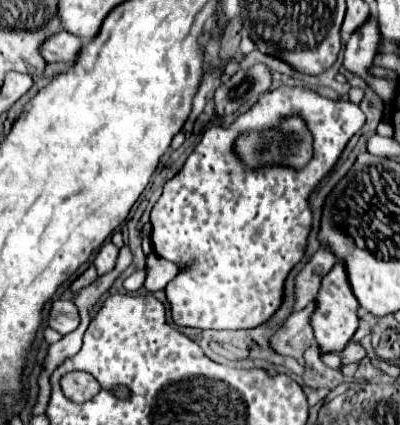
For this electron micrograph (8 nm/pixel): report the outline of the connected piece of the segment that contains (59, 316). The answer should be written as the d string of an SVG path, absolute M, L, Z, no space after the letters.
M53 300L47 324L59 334L67 334L79 326L79 312L69 300Z

